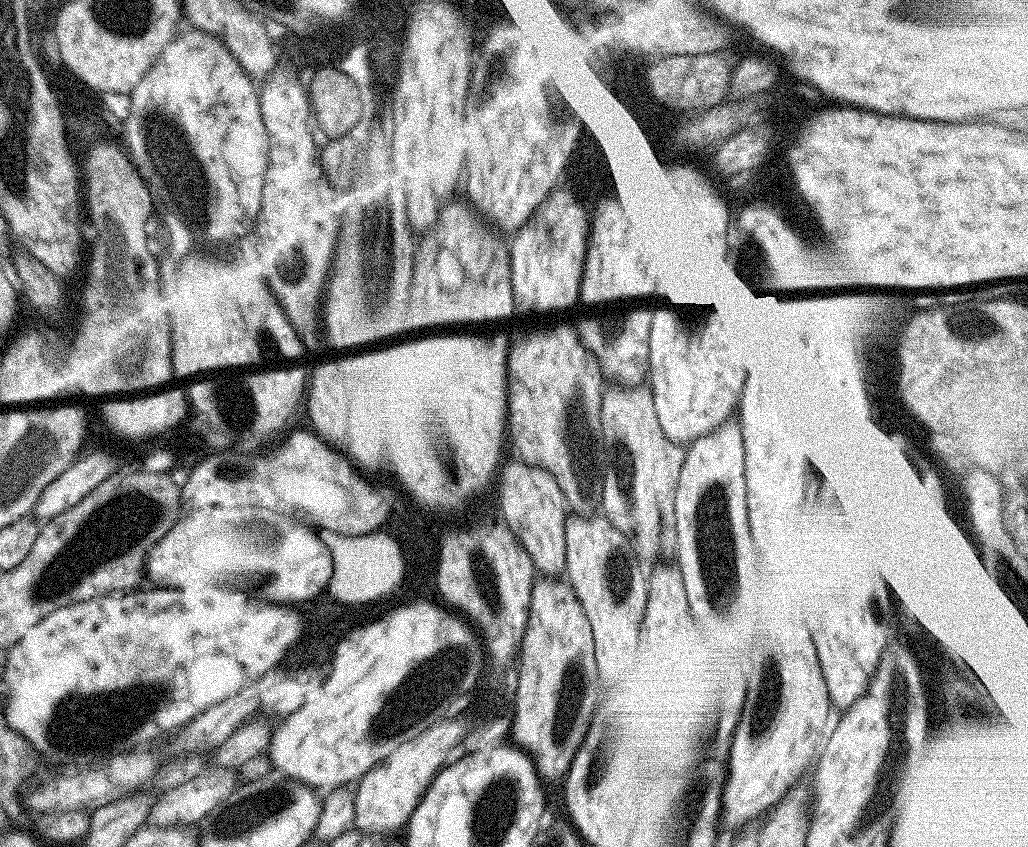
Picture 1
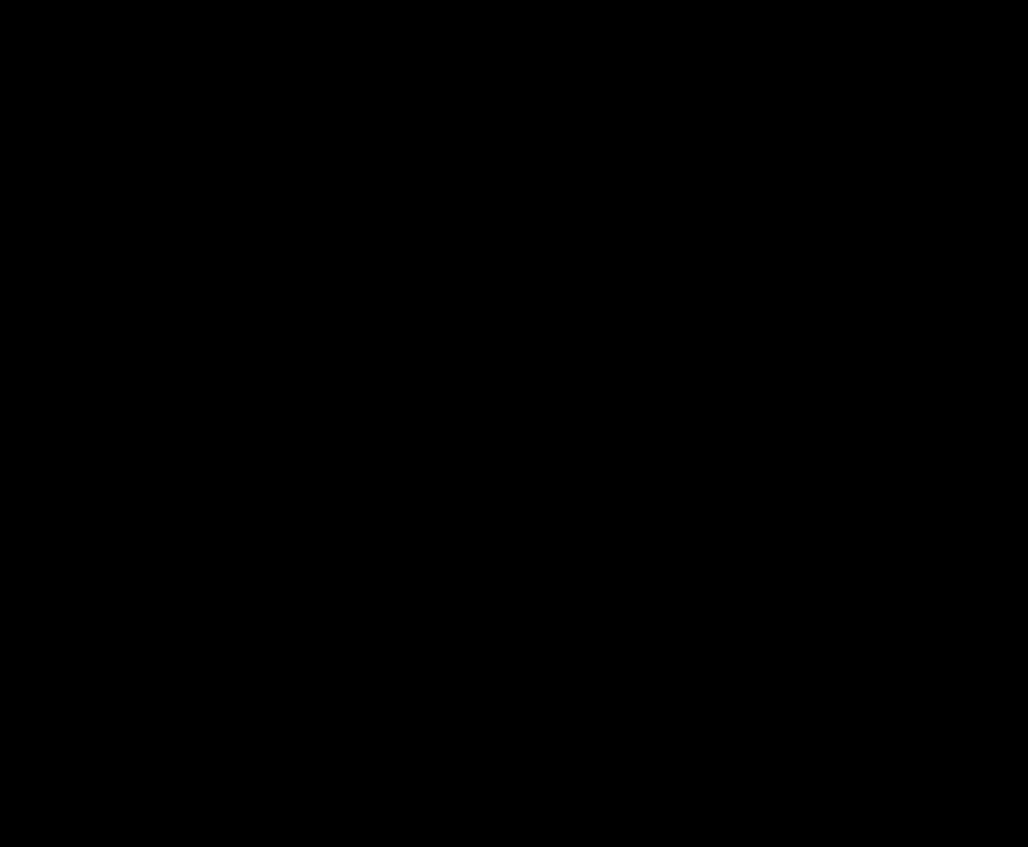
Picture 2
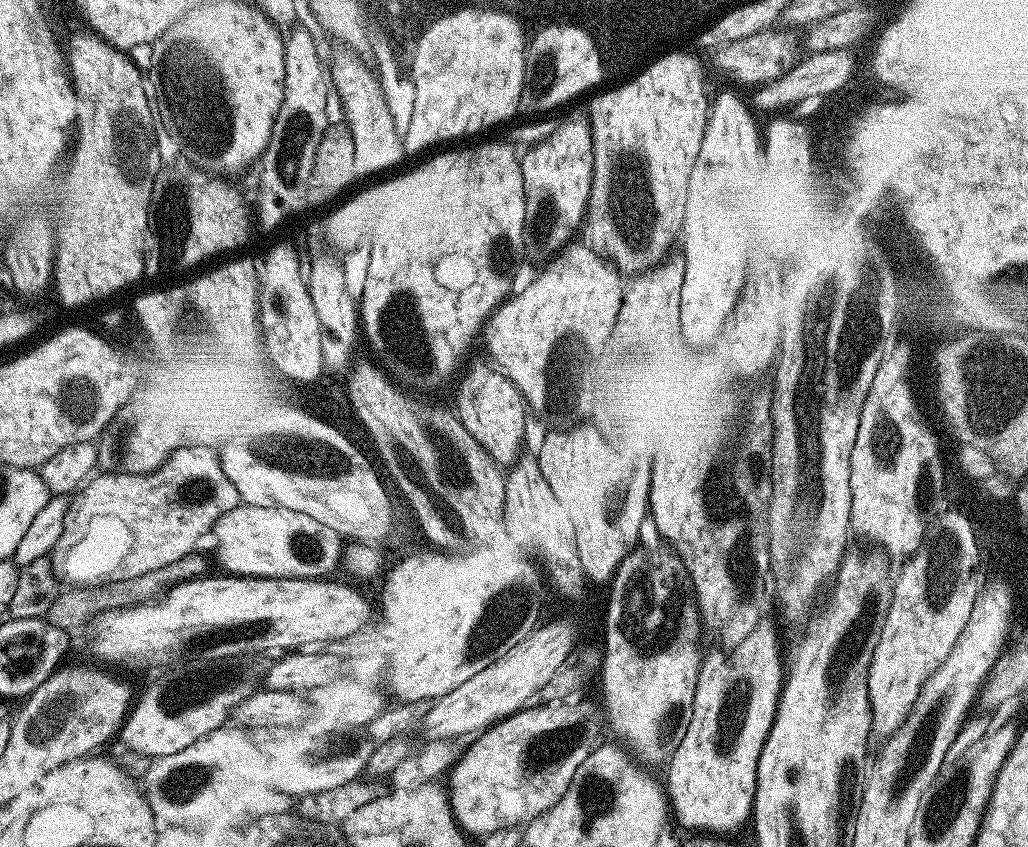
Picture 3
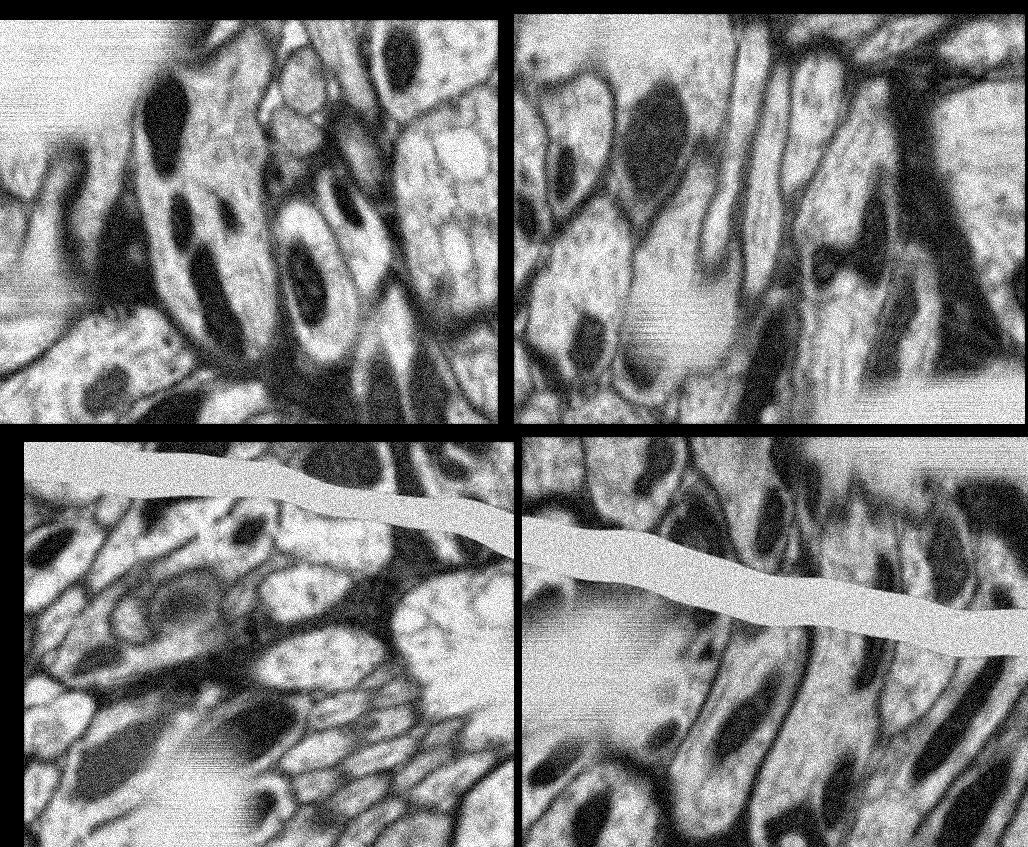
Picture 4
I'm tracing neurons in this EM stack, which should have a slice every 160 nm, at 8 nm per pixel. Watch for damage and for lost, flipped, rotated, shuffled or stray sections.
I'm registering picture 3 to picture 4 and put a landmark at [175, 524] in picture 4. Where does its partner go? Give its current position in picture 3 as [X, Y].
[147, 463]

